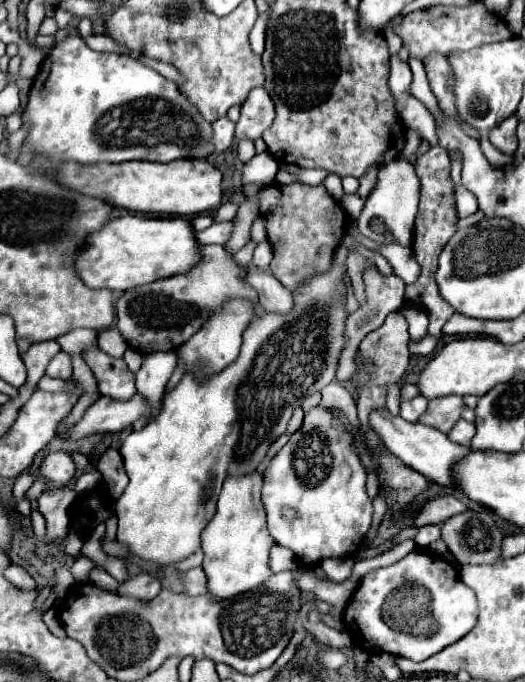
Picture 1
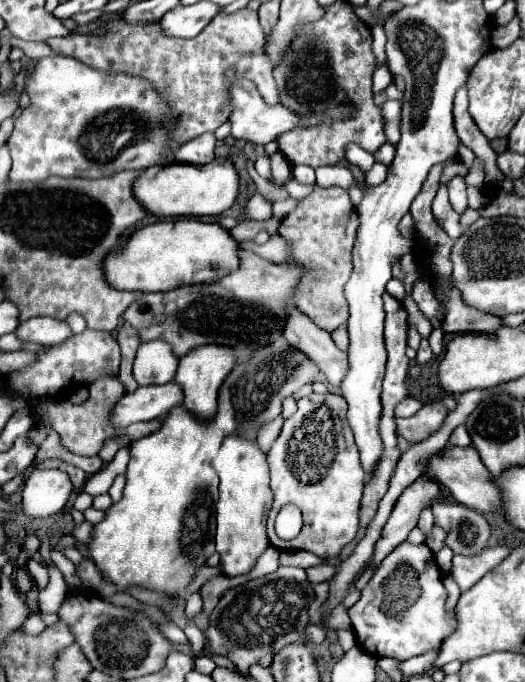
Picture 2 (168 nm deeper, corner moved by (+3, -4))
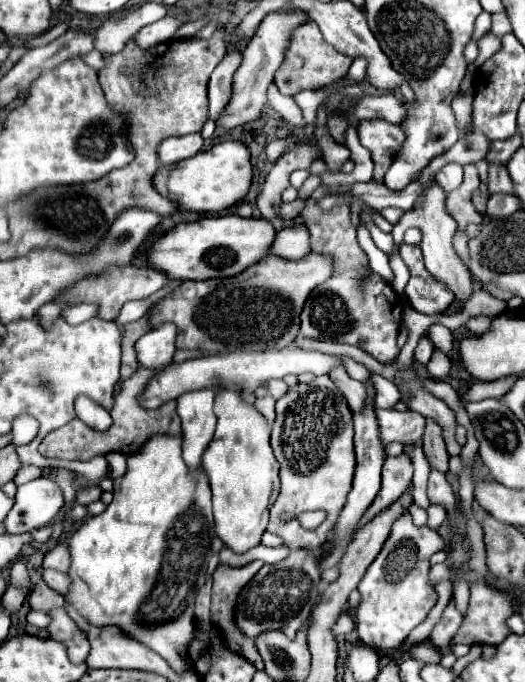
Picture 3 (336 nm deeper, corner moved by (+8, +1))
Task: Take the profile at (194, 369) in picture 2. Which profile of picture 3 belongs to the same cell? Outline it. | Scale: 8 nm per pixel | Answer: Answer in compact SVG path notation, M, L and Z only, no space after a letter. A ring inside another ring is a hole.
M224 386L202 388L194 392L186 392L178 398L178 416L182 420L182 450L184 462L196 470L200 468L200 460L204 450L214 438L216 430L216 416L214 416L214 398L216 392Z

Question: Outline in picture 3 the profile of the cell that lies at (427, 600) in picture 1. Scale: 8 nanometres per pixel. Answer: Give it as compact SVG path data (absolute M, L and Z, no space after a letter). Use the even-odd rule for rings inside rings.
M408 512L398 518L398 522L394 522L382 552L368 566L364 578L358 584L360 604L354 608L354 622L358 636L366 646L376 650L400 648L408 632L426 620L428 612L438 600L438 594L428 578L430 556L442 548L444 540L440 534L428 526L416 528Z

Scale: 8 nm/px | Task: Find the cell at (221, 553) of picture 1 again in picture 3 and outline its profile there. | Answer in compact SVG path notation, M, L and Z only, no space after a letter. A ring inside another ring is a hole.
M220 390L214 400L218 426L214 440L202 456L202 468L210 476L216 536L234 552L248 552L260 544L269 521L269 507L280 491L279 469L272 448L270 428L254 406L242 402L236 390Z

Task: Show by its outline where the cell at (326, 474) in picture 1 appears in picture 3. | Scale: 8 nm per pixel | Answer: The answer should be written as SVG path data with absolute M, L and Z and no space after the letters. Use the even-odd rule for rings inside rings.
M318 376L310 384L298 384L276 402L276 420L272 426L270 444L280 464L280 494L270 508L266 530L278 534L284 540L284 546L290 550L316 550L332 534L334 522L338 520L338 514L344 508L346 496L352 488L356 466L352 438L354 428L348 402L328 376ZM306 510L324 510L328 514L316 530L304 530L296 518L290 522L280 520L282 512L292 512L298 516Z

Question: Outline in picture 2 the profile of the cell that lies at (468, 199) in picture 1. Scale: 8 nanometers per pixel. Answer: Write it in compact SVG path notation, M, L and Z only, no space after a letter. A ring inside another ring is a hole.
M453 177L447 183L447 191L449 191L449 203L457 213L463 213L467 209L467 185L463 181L463 177Z

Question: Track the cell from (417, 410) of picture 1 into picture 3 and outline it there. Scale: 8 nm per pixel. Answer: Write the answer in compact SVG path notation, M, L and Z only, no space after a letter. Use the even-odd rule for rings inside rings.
M372 374L372 382L376 388L376 398L374 398L376 408L394 408L402 400L400 390L390 380L382 378L380 374Z

